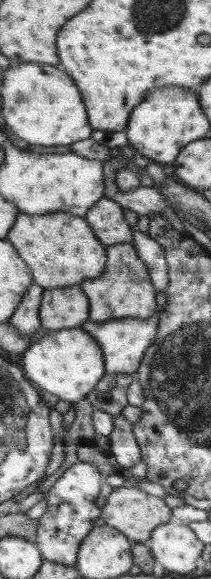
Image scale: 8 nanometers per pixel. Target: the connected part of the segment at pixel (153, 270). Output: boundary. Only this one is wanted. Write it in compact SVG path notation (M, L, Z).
M136 231L132 245L137 250L142 262L149 268L149 276L157 292L165 292L168 288L168 267L164 250L145 233Z

